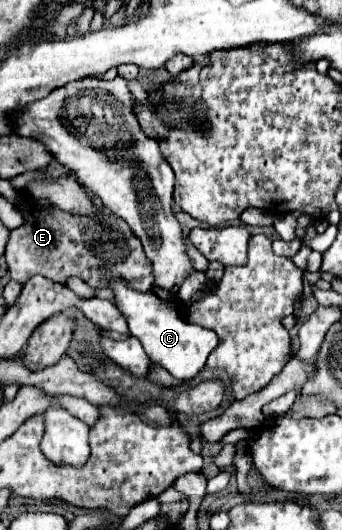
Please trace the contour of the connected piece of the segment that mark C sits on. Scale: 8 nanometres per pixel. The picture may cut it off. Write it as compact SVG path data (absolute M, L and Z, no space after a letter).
M112 279L110 289L116 293L116 305L128 321L130 335L140 339L152 363L158 363L170 375L182 381L190 381L200 373L200 369L206 365L208 355L212 353L212 349L216 349L216 343L220 343L220 337L216 337L216 333L200 325L186 323L176 311L166 309L162 305L162 299L158 299L154 293L138 293L130 289L122 279Z

